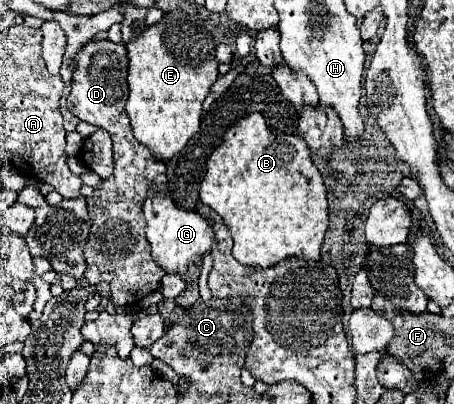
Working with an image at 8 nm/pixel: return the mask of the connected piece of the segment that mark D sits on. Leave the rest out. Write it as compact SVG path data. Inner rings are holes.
M110 40L90 42L76 56L78 66L74 68L72 92L66 100L70 114L78 120L104 128L114 142L114 174L102 180L98 190L86 198L90 234L84 246L86 272L84 280L94 286L98 282L110 284L110 300L114 306L122 308L136 304L146 294L160 288L164 270L150 256L150 242L146 240L146 220L142 216L142 200L150 186L166 190L166 166L156 160L154 154L140 144L130 128L124 104L128 100L128 64L124 44L114 44Z

